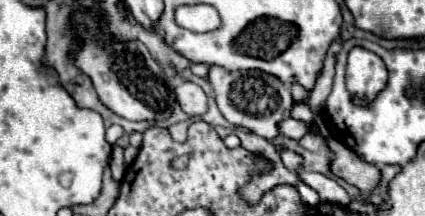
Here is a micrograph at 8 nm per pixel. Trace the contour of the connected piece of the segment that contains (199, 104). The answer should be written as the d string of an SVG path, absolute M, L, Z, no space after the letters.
M182 82L176 88L176 98L188 116L200 116L206 112L206 94L198 84Z

